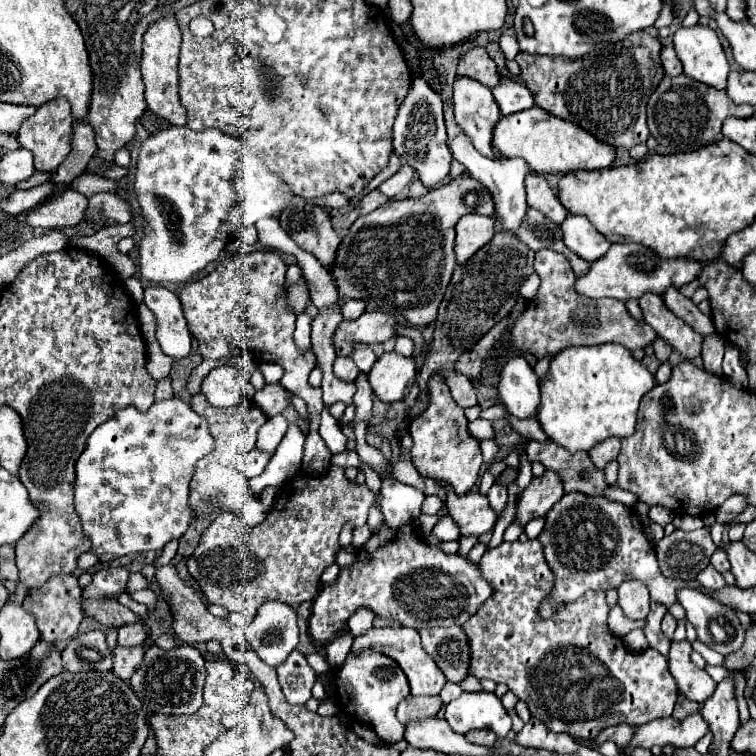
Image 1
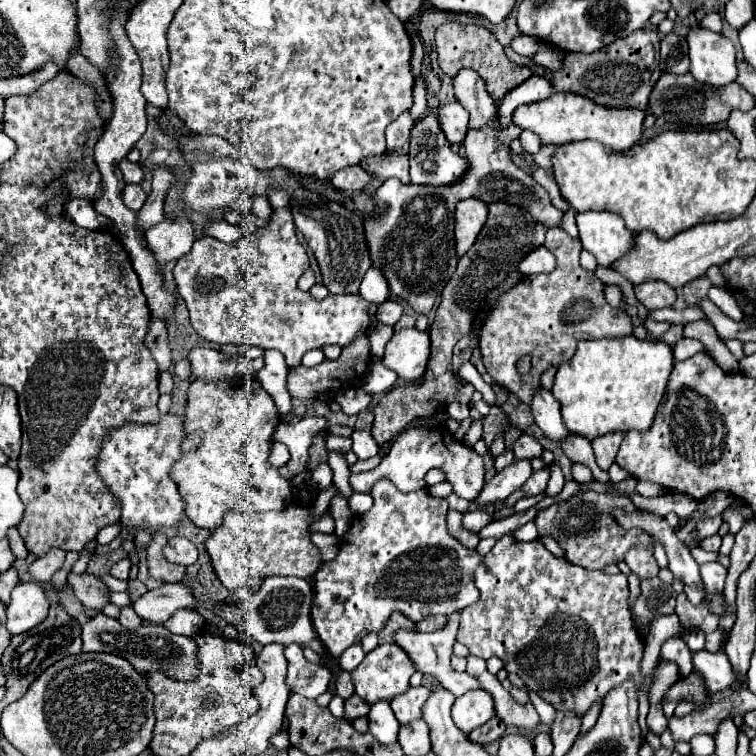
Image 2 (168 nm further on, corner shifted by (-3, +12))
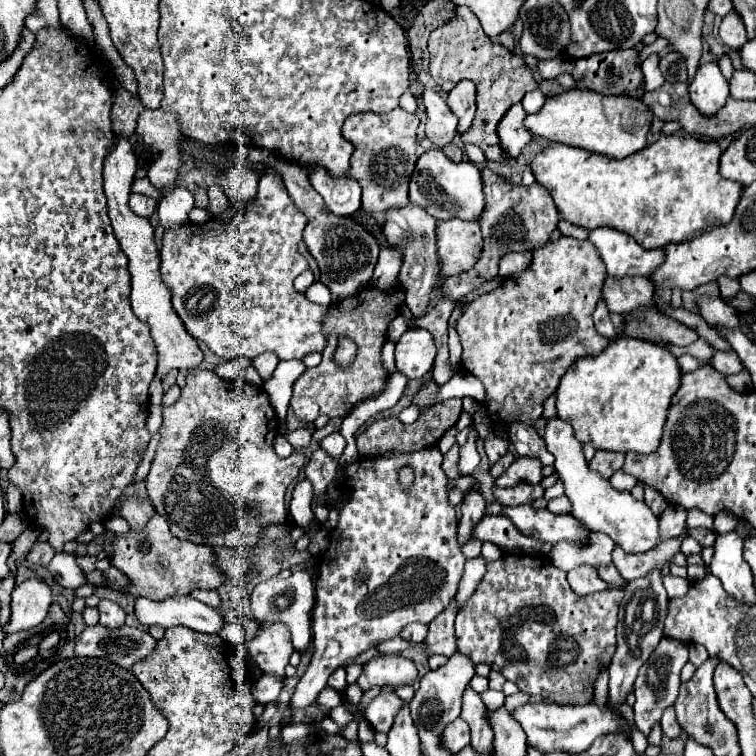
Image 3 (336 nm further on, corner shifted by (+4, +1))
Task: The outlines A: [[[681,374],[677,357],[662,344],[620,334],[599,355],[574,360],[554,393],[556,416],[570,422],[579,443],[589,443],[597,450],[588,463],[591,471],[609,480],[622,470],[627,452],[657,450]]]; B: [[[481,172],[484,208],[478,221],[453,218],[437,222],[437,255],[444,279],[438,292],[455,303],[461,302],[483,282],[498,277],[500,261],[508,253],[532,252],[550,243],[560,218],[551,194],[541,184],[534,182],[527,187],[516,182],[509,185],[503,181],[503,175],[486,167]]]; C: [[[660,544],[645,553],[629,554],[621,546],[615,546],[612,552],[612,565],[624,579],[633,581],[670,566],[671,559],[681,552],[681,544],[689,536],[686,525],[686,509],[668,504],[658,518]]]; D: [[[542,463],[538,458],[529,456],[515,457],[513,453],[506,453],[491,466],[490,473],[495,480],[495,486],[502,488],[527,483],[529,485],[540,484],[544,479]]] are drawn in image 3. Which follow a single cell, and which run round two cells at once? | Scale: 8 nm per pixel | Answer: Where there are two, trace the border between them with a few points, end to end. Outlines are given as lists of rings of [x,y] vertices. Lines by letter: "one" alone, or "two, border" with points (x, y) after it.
A: two, border (597, 450), (621, 451), (624, 454)
B: two, border (478, 221), (481, 247), (476, 261), (458, 275), (443, 277)
C: two, border (687, 529), (672, 537), (664, 538), (660, 542)
D: two, border (516, 457), (506, 469), (496, 480)

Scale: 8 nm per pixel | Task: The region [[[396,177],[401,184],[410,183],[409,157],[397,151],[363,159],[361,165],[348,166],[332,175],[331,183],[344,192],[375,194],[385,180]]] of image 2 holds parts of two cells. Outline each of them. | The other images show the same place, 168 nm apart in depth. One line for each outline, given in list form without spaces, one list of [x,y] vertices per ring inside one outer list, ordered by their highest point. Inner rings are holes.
[[[386,151],[383,155],[363,159],[361,167],[370,174],[370,180],[364,187],[366,194],[373,195],[385,180],[396,177],[401,184],[410,183],[409,157],[397,151]]]
[[[361,165],[348,166],[332,175],[331,183],[336,190],[360,193],[370,180],[370,174],[365,172]]]

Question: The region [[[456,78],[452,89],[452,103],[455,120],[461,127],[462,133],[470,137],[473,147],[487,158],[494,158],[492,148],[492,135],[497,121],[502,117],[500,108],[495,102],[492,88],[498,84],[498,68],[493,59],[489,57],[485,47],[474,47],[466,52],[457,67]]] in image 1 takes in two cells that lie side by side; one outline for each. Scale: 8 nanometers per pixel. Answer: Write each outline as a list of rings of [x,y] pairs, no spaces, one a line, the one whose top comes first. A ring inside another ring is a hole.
[[[474,47],[466,52],[459,59],[457,74],[480,82],[489,89],[498,84],[500,75],[497,64],[489,57],[485,47]]]
[[[458,76],[452,89],[452,103],[455,120],[457,125],[461,127],[462,133],[470,137],[473,147],[480,154],[487,158],[496,159],[496,156],[493,154],[492,135],[497,121],[502,117],[502,114],[497,102],[495,102],[492,89],[483,86],[480,82],[471,78]]]

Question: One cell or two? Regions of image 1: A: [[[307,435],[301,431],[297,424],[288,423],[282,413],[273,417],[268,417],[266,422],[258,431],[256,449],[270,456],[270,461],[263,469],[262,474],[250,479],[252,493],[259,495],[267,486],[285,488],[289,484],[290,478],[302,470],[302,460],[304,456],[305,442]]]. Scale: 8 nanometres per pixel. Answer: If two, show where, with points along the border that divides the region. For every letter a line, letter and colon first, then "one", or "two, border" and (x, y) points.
A: two, border (288, 423), (280, 441), (271, 458)

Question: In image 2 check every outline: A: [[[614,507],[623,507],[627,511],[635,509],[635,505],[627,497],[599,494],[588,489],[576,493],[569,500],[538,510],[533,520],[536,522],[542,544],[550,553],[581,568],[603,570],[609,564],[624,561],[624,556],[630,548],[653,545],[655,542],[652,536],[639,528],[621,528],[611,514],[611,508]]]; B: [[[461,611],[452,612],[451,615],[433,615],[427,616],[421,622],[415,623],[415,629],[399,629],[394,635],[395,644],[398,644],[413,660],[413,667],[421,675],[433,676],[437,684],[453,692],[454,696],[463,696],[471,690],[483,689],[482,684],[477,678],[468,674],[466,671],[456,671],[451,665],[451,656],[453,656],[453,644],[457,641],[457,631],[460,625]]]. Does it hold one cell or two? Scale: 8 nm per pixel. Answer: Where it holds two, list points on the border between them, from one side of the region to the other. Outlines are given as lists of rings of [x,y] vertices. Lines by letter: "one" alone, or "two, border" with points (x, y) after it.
A: two, border (540, 538), (543, 535), (551, 535), (564, 550), (566, 558)
B: two, border (447, 615), (444, 625), (439, 629), (428, 632), (415, 630)

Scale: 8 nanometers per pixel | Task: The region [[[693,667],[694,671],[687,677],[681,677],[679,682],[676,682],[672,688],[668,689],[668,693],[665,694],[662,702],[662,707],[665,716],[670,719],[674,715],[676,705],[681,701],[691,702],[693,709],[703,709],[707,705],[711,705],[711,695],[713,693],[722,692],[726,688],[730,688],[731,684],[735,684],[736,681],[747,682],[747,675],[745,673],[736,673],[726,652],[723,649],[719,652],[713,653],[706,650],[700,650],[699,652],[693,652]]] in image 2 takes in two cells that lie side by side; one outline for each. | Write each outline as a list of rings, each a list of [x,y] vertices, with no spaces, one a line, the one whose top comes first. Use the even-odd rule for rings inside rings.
[[[723,649],[713,653],[706,650],[693,652],[694,671],[704,679],[705,687],[713,693],[730,688],[736,681],[747,682],[745,673],[736,673]]]
[[[693,671],[687,677],[681,677],[672,688],[668,689],[662,702],[665,716],[670,719],[674,715],[676,705],[681,701],[691,702],[693,709],[703,709],[711,705],[712,693],[705,687],[704,679]]]

